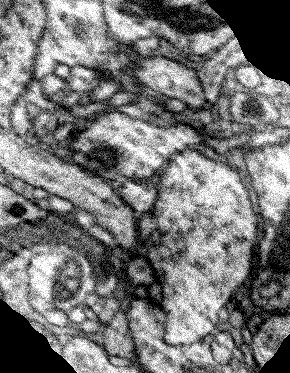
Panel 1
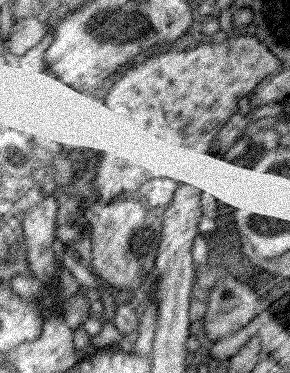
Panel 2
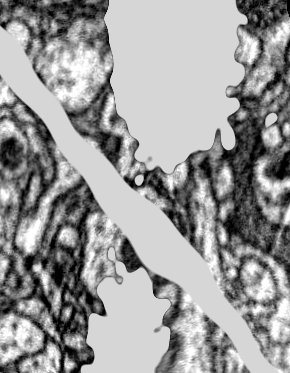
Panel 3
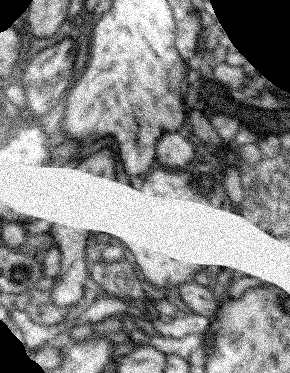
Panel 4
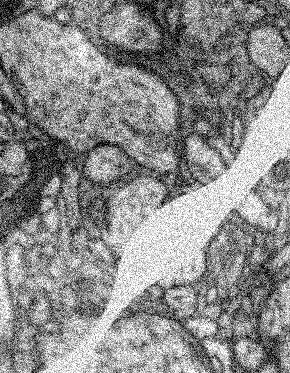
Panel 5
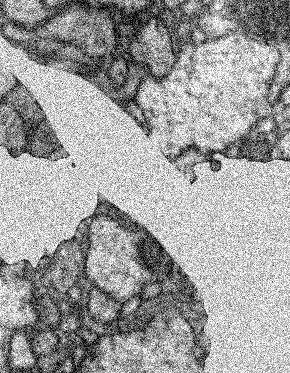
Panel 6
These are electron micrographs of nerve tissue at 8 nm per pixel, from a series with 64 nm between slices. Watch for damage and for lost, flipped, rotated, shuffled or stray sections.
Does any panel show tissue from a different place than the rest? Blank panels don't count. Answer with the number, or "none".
none

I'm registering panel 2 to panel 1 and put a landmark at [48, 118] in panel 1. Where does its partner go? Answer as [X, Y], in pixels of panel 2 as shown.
[125, 322]

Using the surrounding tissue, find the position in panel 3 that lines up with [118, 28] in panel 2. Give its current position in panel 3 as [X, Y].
[99, 35]

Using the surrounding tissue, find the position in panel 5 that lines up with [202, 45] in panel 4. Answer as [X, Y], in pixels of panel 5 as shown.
[9, 112]

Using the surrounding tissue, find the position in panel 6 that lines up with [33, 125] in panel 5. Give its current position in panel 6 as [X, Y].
[261, 113]

